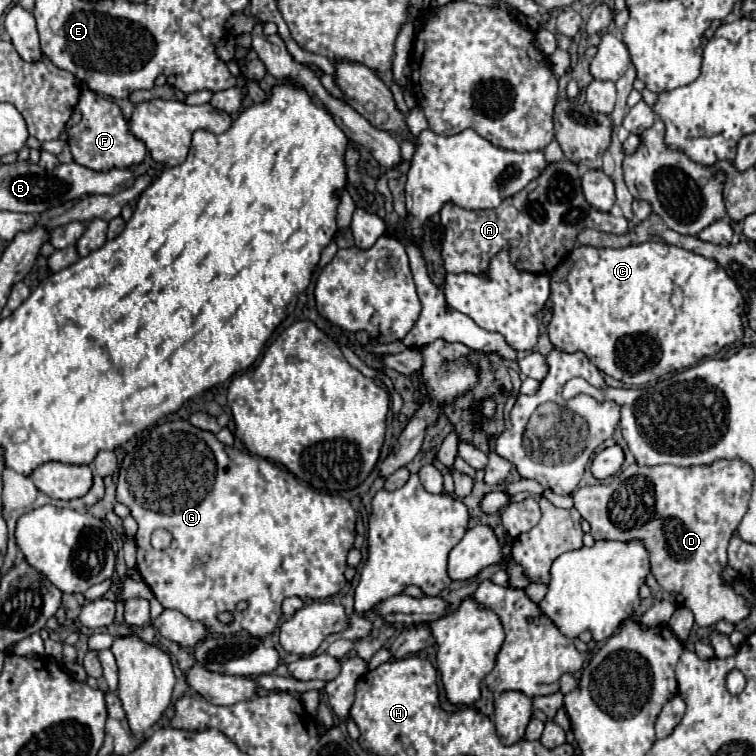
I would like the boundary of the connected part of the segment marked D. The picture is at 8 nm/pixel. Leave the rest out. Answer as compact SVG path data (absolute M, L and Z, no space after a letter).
M718 460L710 466L680 468L664 466L638 466L632 464L622 470L614 480L600 486L584 486L574 492L574 506L582 518L592 526L594 540L642 540L650 554L650 570L658 584L670 592L678 606L692 610L698 626L712 626L718 620L738 624L750 614L750 604L724 582L722 570L726 568L726 548L736 532L742 516L748 510L754 472L744 460Z

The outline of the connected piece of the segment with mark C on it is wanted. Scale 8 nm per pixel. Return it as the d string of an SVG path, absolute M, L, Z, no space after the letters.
M644 242L638 246L628 246L622 250L614 250L614 248L590 248L590 246L580 246L574 248L566 260L550 274L550 298L546 302L548 308L554 310L554 316L548 324L548 336L550 342L562 350L562 352L584 352L586 358L604 374L628 384L628 386L644 386L648 382L654 382L658 378L662 378L664 374L676 372L676 370L684 370L694 366L696 362L700 362L702 358L712 358L714 354L718 354L724 346L730 346L738 340L744 338L744 326L742 326L742 314L744 314L744 298L740 294L740 290L736 288L734 280L722 270L718 268L718 264L714 260L708 260L704 256L698 256L694 252L688 252L684 248L678 246L668 246L664 242Z

